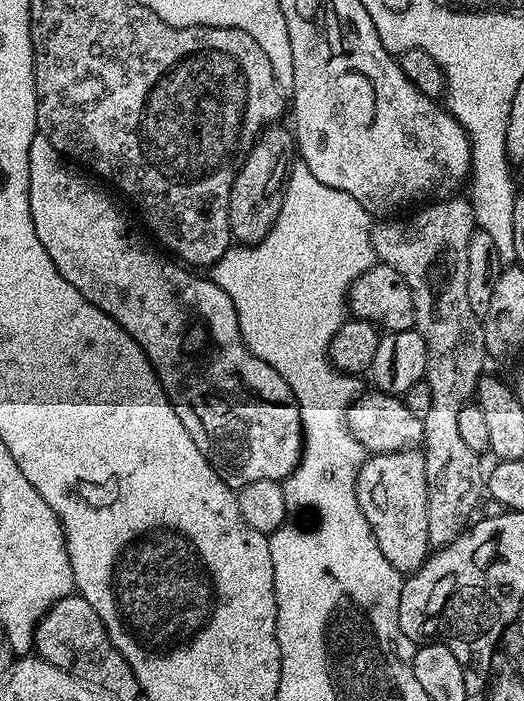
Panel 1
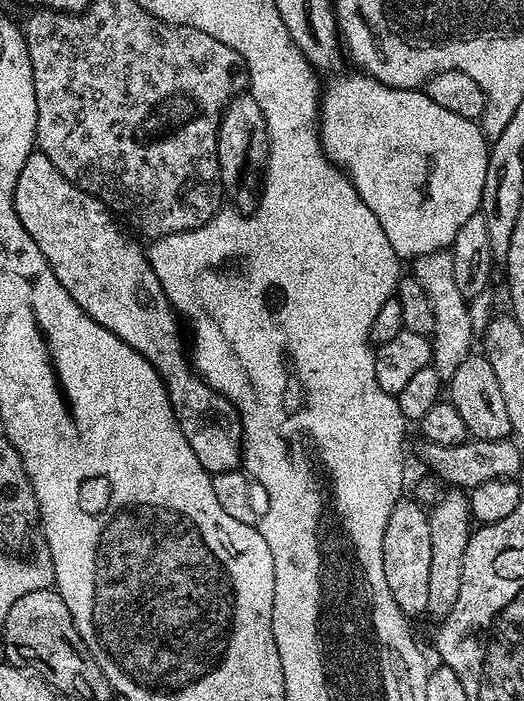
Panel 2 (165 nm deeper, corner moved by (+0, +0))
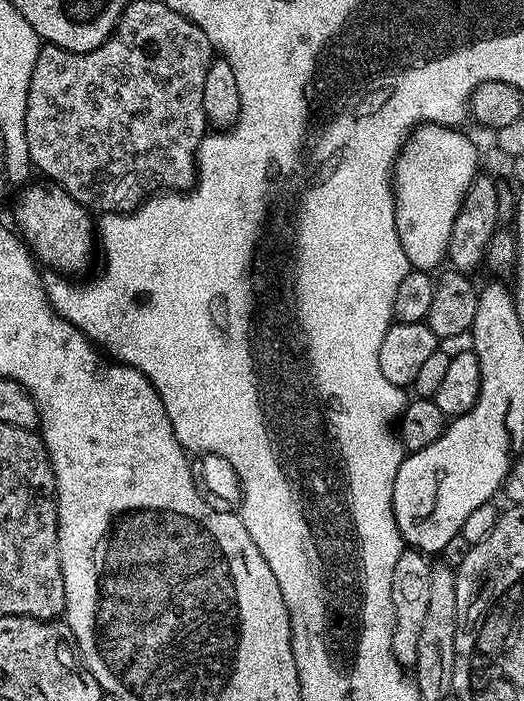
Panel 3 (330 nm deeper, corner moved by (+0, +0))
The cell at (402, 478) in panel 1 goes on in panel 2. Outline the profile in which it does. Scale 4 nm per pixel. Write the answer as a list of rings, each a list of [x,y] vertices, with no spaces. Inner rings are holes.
[[[397,499],[382,538],[382,562],[386,586],[405,617],[413,618],[419,612],[428,612],[430,598],[430,522],[428,512],[420,509],[415,499]]]

